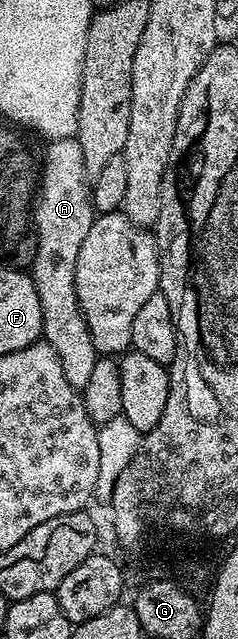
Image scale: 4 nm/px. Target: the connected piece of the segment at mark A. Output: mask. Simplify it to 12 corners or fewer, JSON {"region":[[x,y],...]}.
{"region":[[77,138],[45,148],[32,269],[68,385],[100,358],[76,297],[96,212]]}

